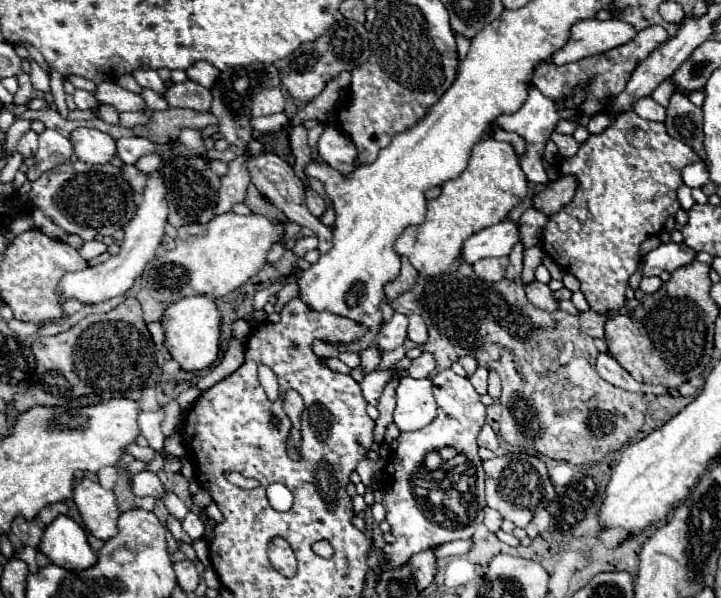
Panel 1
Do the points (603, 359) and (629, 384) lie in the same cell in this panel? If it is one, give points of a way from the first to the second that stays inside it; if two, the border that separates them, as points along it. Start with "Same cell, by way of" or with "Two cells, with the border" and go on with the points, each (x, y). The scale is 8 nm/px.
Same cell, by way of (617, 373), (622, 383)

